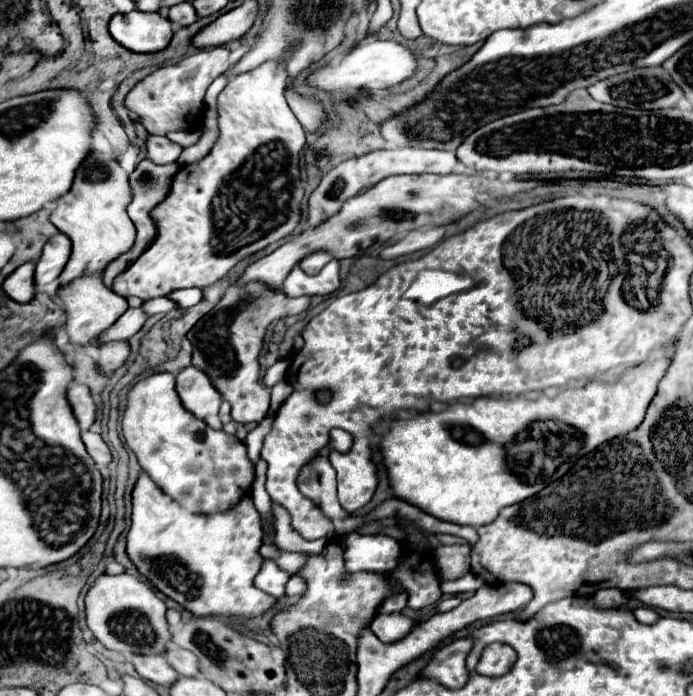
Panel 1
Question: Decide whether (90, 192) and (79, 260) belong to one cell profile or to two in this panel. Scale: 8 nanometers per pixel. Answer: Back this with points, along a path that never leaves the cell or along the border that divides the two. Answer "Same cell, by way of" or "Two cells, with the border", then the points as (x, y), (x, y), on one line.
Same cell, by way of (95, 228)

